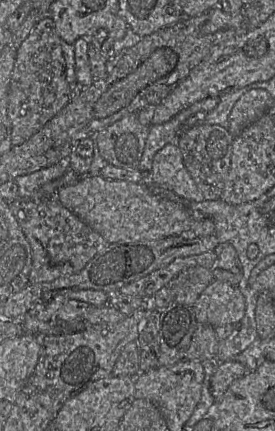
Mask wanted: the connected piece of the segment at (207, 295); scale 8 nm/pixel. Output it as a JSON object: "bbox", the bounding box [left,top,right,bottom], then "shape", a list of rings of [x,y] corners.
{"bbox":[192,280,245,325],"shape":[[[213,280],[192,306],[199,325],[237,325],[245,314],[245,298],[237,286]]]}

